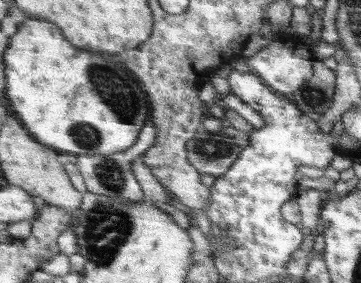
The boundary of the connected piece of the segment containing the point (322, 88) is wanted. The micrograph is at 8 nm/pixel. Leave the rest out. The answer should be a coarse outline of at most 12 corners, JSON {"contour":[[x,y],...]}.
{"contour":[[315,60],[313,74],[291,98],[317,120],[329,110],[336,73]]}

